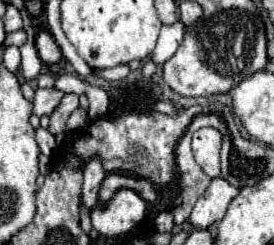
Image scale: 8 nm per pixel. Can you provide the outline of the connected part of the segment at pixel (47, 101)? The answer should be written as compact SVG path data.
M36 89L36 97L34 97L34 115L42 117L42 115L50 115L62 101L64 93L58 89Z

